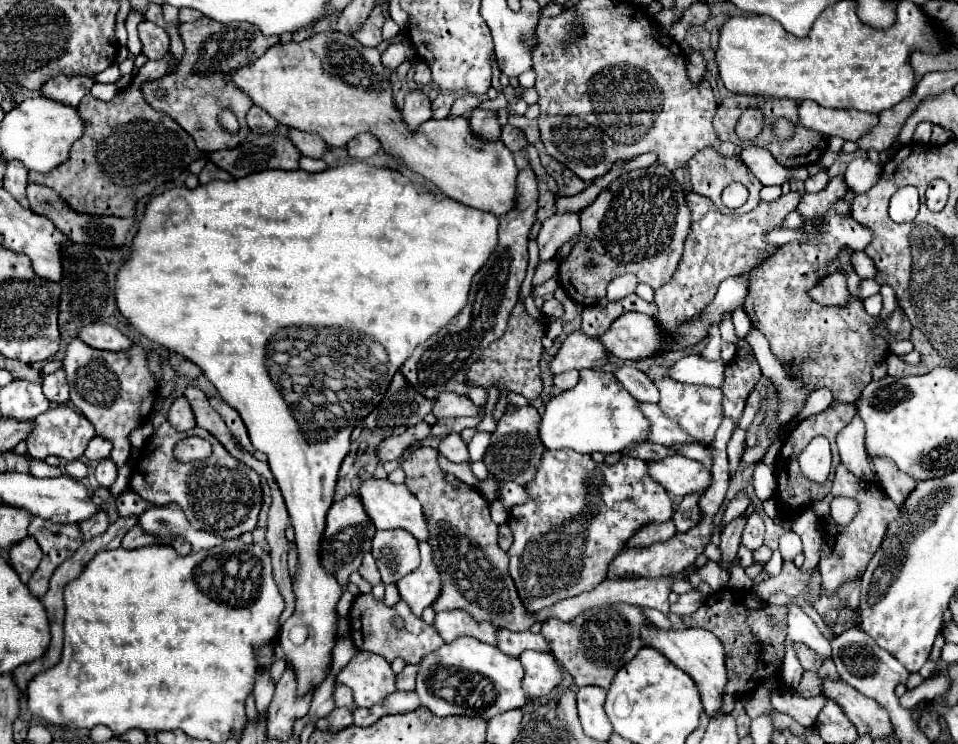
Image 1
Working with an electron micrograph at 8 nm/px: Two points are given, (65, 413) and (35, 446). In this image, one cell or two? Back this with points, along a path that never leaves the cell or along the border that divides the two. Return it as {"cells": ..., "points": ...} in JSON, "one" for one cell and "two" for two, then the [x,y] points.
{"cells":"one","points":[[45,420]]}

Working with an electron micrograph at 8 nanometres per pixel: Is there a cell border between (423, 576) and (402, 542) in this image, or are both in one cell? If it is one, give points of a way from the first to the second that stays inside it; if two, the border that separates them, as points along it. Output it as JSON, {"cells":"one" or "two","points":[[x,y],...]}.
{"cells":"two","points":[[396,583],[401,578],[407,576],[407,574],[411,574],[412,571],[419,568],[421,563],[420,543]]}

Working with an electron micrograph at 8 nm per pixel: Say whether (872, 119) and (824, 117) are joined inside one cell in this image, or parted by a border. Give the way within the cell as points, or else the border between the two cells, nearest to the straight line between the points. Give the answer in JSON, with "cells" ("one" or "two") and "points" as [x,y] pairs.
{"cells":"one","points":[[844,123]]}

